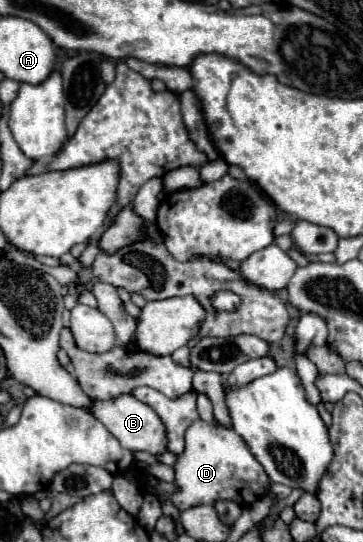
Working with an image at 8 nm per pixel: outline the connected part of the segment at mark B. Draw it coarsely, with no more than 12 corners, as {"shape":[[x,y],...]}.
{"shape":[[134,396],[92,414],[132,452],[166,452],[166,426]]}

